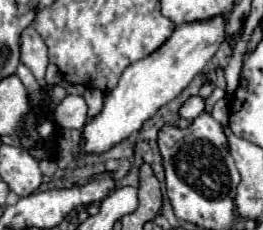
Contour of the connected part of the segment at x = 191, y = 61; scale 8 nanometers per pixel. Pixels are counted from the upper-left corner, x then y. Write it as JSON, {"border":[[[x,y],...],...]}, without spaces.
{"border":[[[213,16],[207,20],[195,20],[179,24],[173,34],[149,56],[137,60],[125,68],[119,84],[105,96],[105,106],[83,130],[83,148],[89,154],[101,154],[131,134],[139,132],[141,126],[157,114],[161,106],[171,102],[181,90],[205,68],[217,48],[225,42],[227,16]]]}

